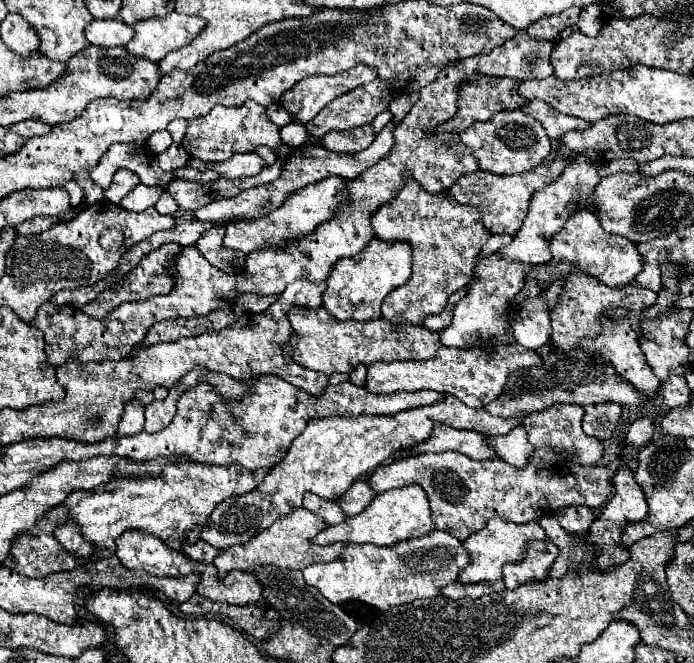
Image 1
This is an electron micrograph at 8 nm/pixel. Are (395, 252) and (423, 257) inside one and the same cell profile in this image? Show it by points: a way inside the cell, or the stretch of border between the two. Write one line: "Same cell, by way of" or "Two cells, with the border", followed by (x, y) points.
Two cells, with the border (375, 236), (384, 241), (409, 243), (413, 251), (411, 277), (409, 281), (396, 287), (391, 293), (386, 295), (381, 306), (381, 318)

